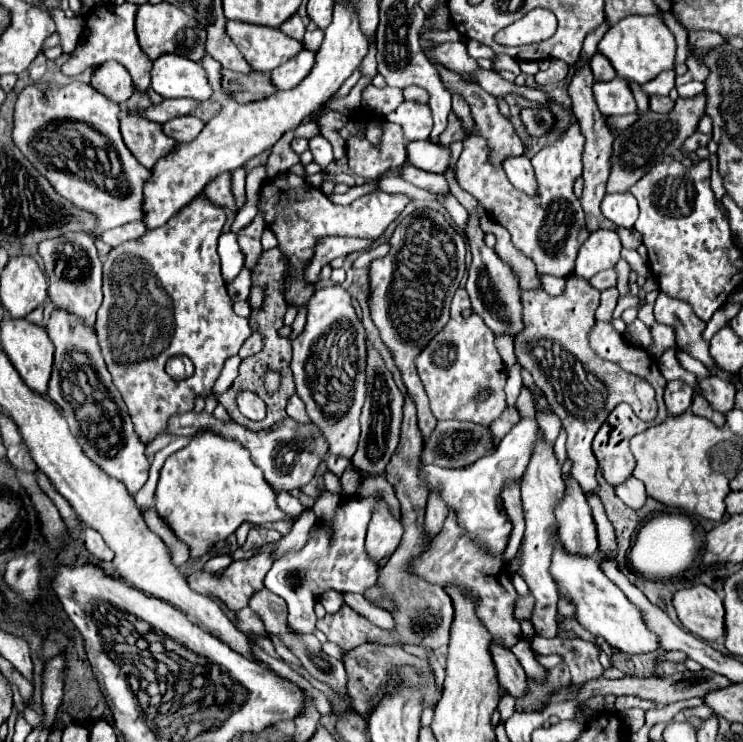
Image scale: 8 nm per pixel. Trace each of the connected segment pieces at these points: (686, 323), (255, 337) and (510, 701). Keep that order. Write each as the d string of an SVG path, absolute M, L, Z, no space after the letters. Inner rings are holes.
M661 292L659 298L655 300L655 320L675 328L677 346L681 350L685 350L705 366L715 366L713 358L709 356L709 342L701 338L705 322L699 320L695 312L691 312L691 306L687 302L675 300Z
M251 334L245 342L243 342L243 348L239 350L239 356L241 358L247 358L247 356L253 356L253 354L257 354L259 350L261 350L261 336L259 334Z
M505 692L505 696L499 700L499 708L497 708L497 710L499 710L499 714L501 714L499 724L505 724L507 718L513 716L513 712L515 712L515 698Z

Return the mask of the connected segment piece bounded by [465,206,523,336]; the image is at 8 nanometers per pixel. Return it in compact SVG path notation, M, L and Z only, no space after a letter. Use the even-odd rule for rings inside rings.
M477 206L473 212L469 212L467 218L467 228L465 228L465 236L473 254L473 262L469 268L469 278L467 278L467 294L471 298L473 310L483 318L483 322L495 332L495 334L511 334L515 336L517 332L523 330L523 322L521 322L521 302L519 302L519 284L511 272L511 268L507 268L507 264L503 264L503 260L499 260L499 256L495 256L493 248L487 248L483 242L483 230L481 230L481 216L485 214L485 210L481 206Z

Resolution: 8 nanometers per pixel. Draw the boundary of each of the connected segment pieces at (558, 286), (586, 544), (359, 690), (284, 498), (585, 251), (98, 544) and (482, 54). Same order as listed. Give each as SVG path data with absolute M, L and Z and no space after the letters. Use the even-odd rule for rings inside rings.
M539 276L543 290L547 294L561 294L565 288L565 278L555 278L555 276Z
M573 476L565 478L565 490L555 508L555 518L559 522L559 538L565 550L585 556L597 552L599 542L595 536L595 520L591 520L591 508L587 508L587 498Z
M361 644L349 652L345 652L345 658L343 658L343 664L347 668L347 674L349 674L349 682L347 682L347 690L349 690L349 698L351 698L351 706L363 714L363 716L369 716L383 698L387 696L393 696L397 690L403 688L403 678L399 674L401 668L405 666L413 666L415 670L419 670L419 674L425 678L419 688L423 690L423 708L429 708L429 706L435 706L439 702L439 696L441 696L441 690L437 688L437 682L435 682L435 676L431 672L431 664L423 658L417 658L413 654L407 654L401 646L383 646L383 644Z
M281 492L281 494L277 494L277 504L279 504L279 508L281 508L283 512L287 512L293 520L297 520L299 508L301 508L299 500L295 500L289 492Z
M597 230L579 248L579 254L575 260L575 274L589 280L593 274L613 268L621 258L619 252L621 252L621 240L617 232Z
M85 528L83 538L85 538L87 550L89 550L91 554L95 554L99 560L105 560L105 562L113 560L113 552L111 552L111 548L105 544L105 540L101 538L99 532L95 532L95 530L91 530L91 528Z
M468 40L466 48L468 54L475 59L486 58L495 60L495 53L488 46L485 46L473 40Z

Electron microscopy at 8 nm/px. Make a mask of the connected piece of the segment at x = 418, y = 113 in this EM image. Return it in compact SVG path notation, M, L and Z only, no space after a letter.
M403 102L387 116L387 120L399 124L407 140L427 140L433 130L431 110L427 104L419 102Z

